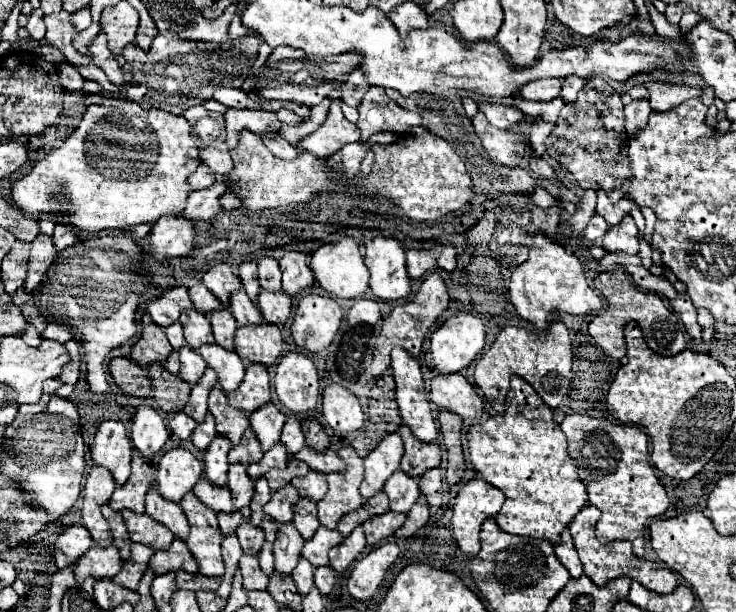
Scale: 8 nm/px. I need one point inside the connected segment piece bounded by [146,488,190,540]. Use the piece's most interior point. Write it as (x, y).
(167, 513)

